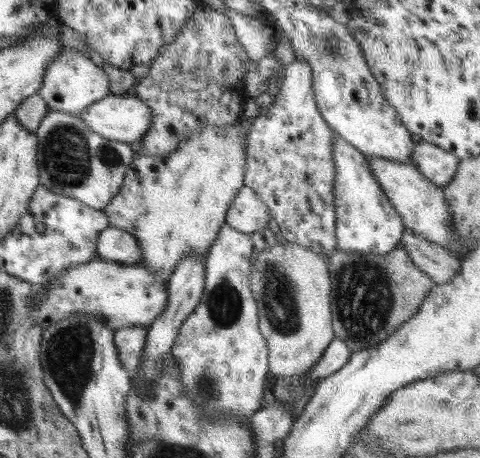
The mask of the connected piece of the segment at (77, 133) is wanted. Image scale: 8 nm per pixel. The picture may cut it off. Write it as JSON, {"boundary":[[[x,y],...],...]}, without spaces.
{"boundary":[[[48,112],[35,133],[38,135],[36,165],[40,185],[98,210],[108,206],[116,196],[126,169],[137,156],[129,143],[107,140],[92,131],[80,117],[66,112]]]}

